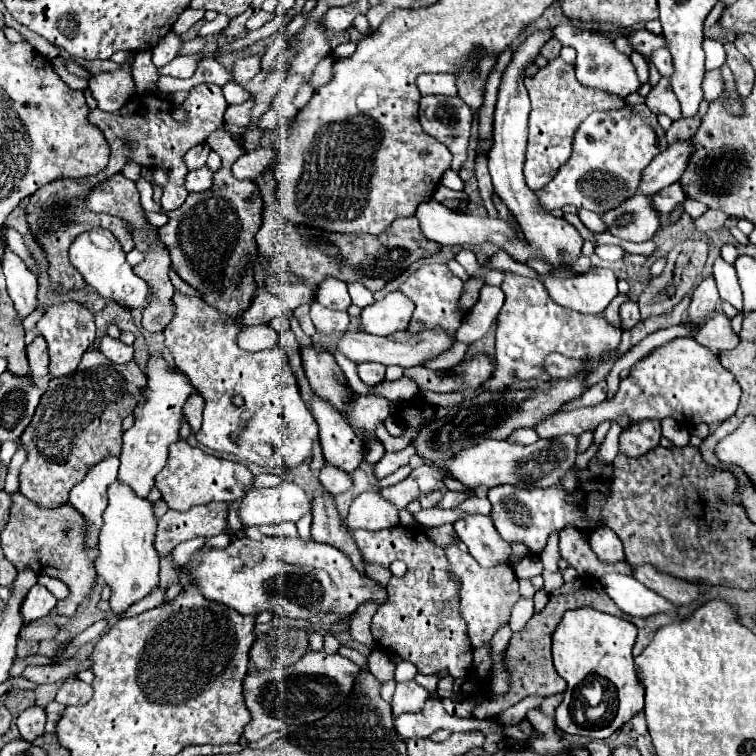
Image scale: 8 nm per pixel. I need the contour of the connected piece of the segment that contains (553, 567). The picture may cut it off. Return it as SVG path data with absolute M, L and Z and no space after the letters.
M551 534L543 554L541 554L541 562L543 562L543 568L549 570L549 572L559 572L559 560L561 560L561 554L559 554L559 548L557 548L557 542L559 542L559 534Z

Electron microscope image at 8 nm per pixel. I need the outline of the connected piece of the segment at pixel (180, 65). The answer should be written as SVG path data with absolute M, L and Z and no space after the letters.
M216 52L213 54L196 54L191 56L177 56L166 66L159 68L159 75L169 75L179 79L186 79L193 75L199 60L204 58L215 59Z

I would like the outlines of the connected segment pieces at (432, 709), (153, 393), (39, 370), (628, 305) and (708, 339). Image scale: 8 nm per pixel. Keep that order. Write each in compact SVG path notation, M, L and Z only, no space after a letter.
M429 698L425 708L417 714L403 714L395 718L395 732L399 732L399 738L403 742L413 738L427 738L435 730L447 728L451 732L469 732L469 730L481 730L483 734L489 732L501 732L501 724L497 722L485 722L477 718L457 718L445 712L441 700Z
M151 358L147 362L147 402L135 408L135 424L123 432L123 448L119 456L119 474L117 480L127 484L131 490L135 490L137 496L147 498L147 494L153 488L153 480L167 464L167 450L173 442L179 440L179 428L181 428L181 414L183 414L183 404L187 402L187 396L195 392L191 382L181 376L179 372L173 370L171 364L167 364L165 358Z
M37 336L29 346L27 346L27 358L29 358L29 366L31 366L31 374L33 378L41 378L47 376L47 344L43 340L43 336Z
M625 302L619 310L619 318L621 318L621 330L631 330L639 320L639 306L635 302Z
M715 312L709 320L699 326L695 340L701 346L707 346L711 352L731 350L739 344L739 336L731 330L731 320L723 312Z

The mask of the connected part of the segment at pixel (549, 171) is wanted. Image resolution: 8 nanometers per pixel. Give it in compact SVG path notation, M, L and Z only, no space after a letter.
M563 58L549 60L549 64L541 68L535 76L525 78L525 88L531 98L531 114L523 172L527 186L531 190L541 190L549 180L553 180L559 166L569 160L573 150L573 136L579 124L595 110L617 110L625 102L615 94L579 84L579 80L575 78L575 66L567 64Z

